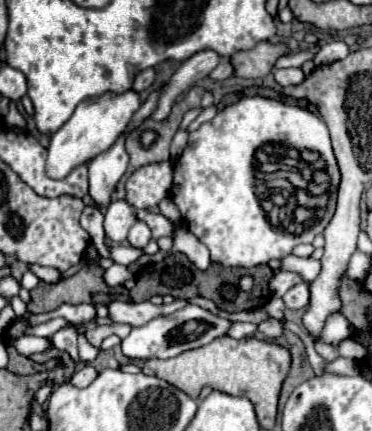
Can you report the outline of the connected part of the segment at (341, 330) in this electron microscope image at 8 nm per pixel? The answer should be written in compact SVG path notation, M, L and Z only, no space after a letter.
M330 315L324 323L324 329L322 329L322 341L324 343L332 343L332 345L338 345L340 341L348 339L354 335L354 327L350 325L350 321L344 317L344 315Z

